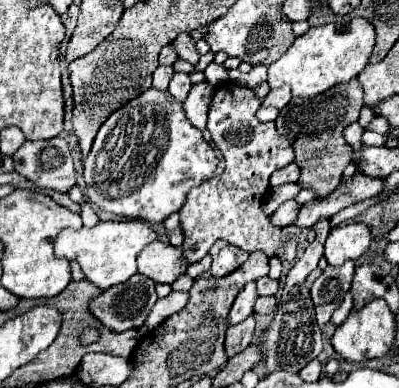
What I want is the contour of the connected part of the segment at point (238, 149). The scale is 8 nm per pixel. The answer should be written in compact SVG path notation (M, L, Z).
M222 84L216 88L208 110L208 132L216 148L222 150L226 168L218 178L202 182L190 190L184 206L180 208L180 226L184 232L184 260L186 264L200 262L216 240L226 240L244 252L262 250L274 256L280 248L282 228L274 226L262 212L262 202L270 188L270 174L294 162L292 144L276 132L274 122L256 120L258 98L250 88L236 84Z

